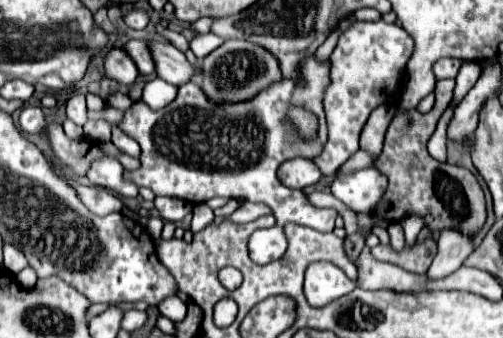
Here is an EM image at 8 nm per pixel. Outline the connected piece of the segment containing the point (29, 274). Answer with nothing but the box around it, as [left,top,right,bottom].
[16,265,37,288]

